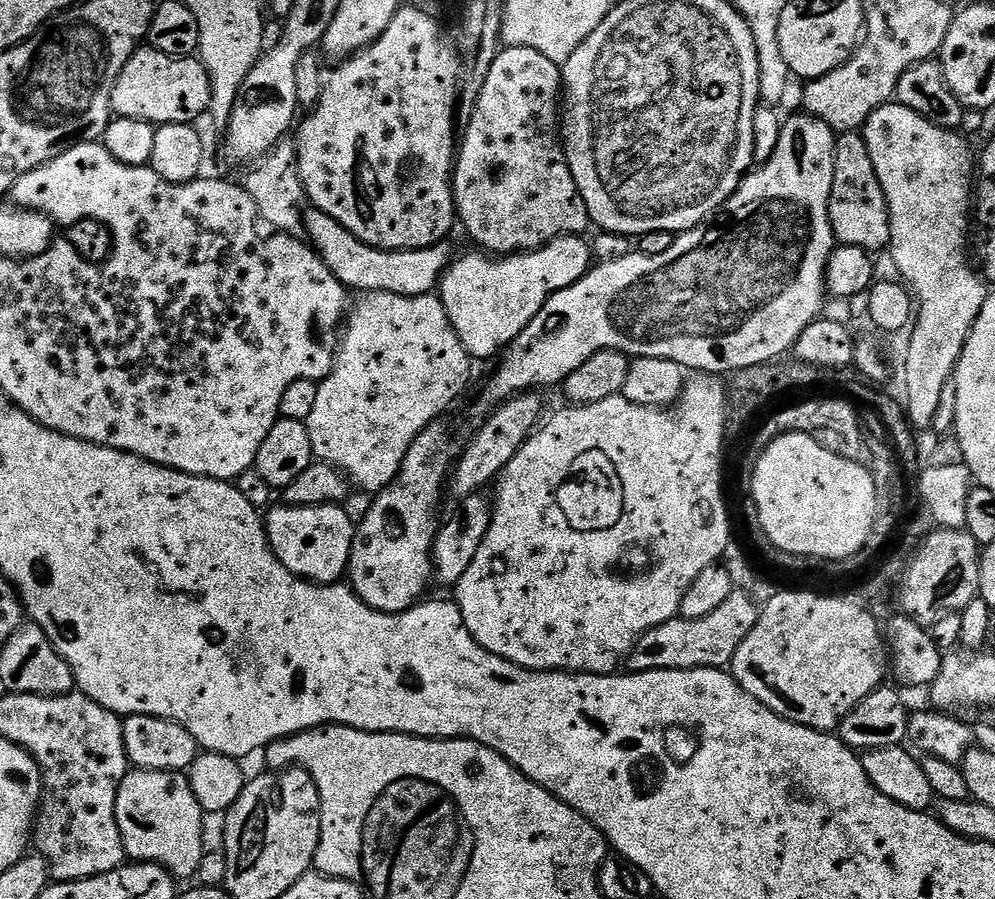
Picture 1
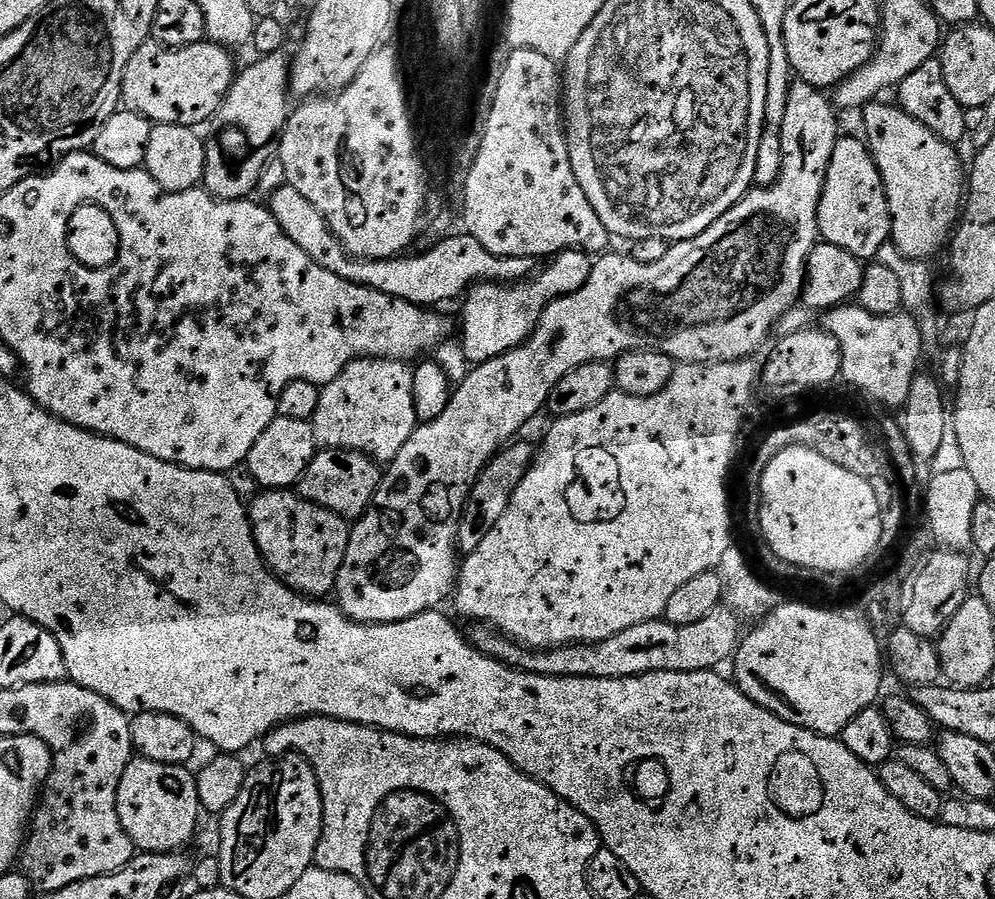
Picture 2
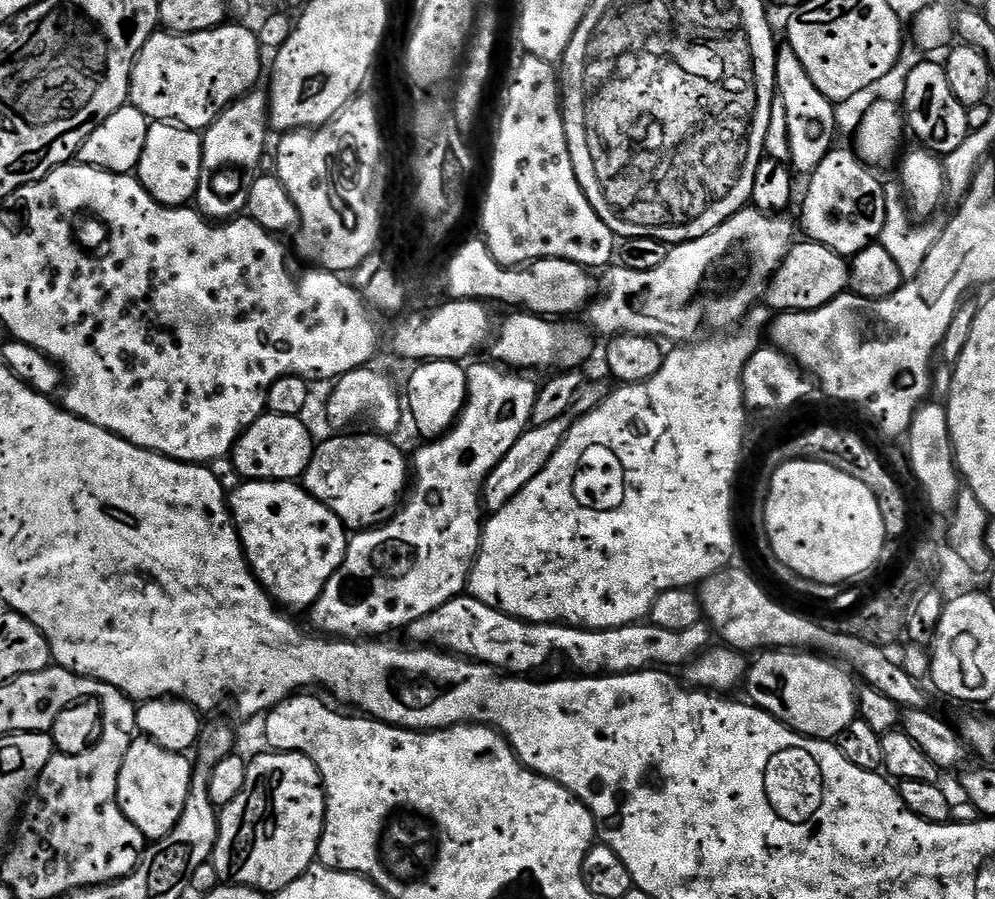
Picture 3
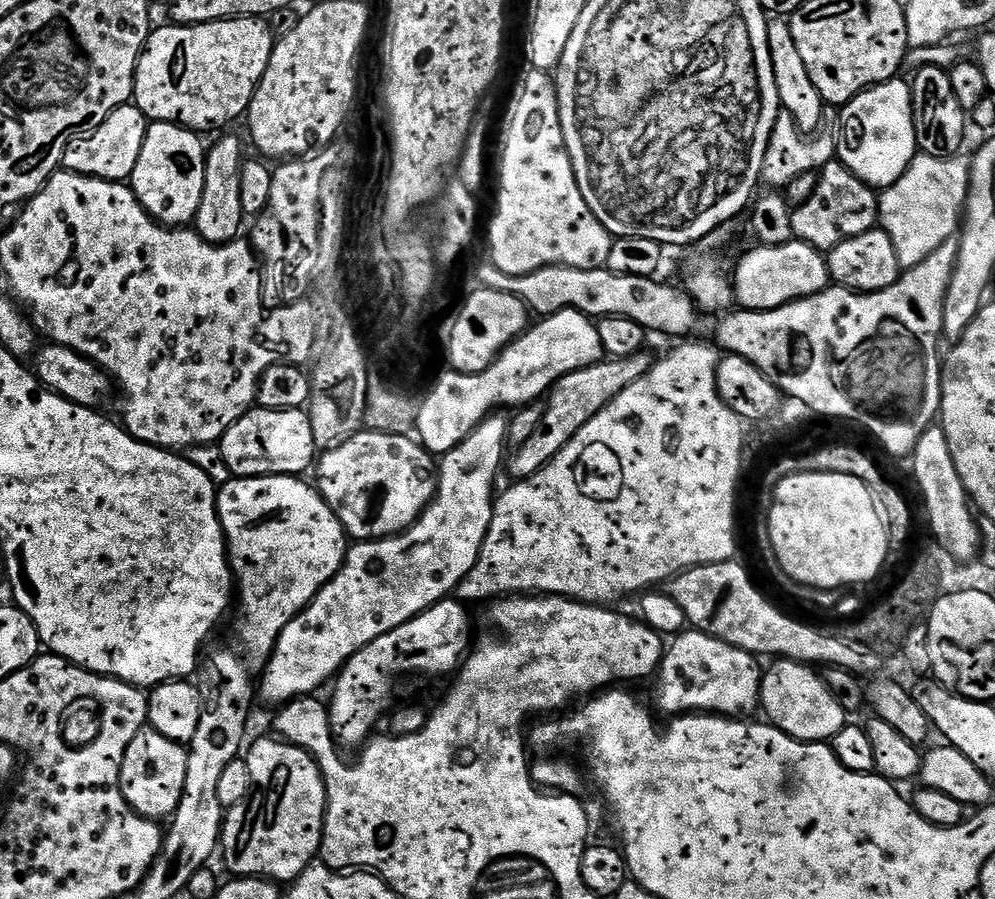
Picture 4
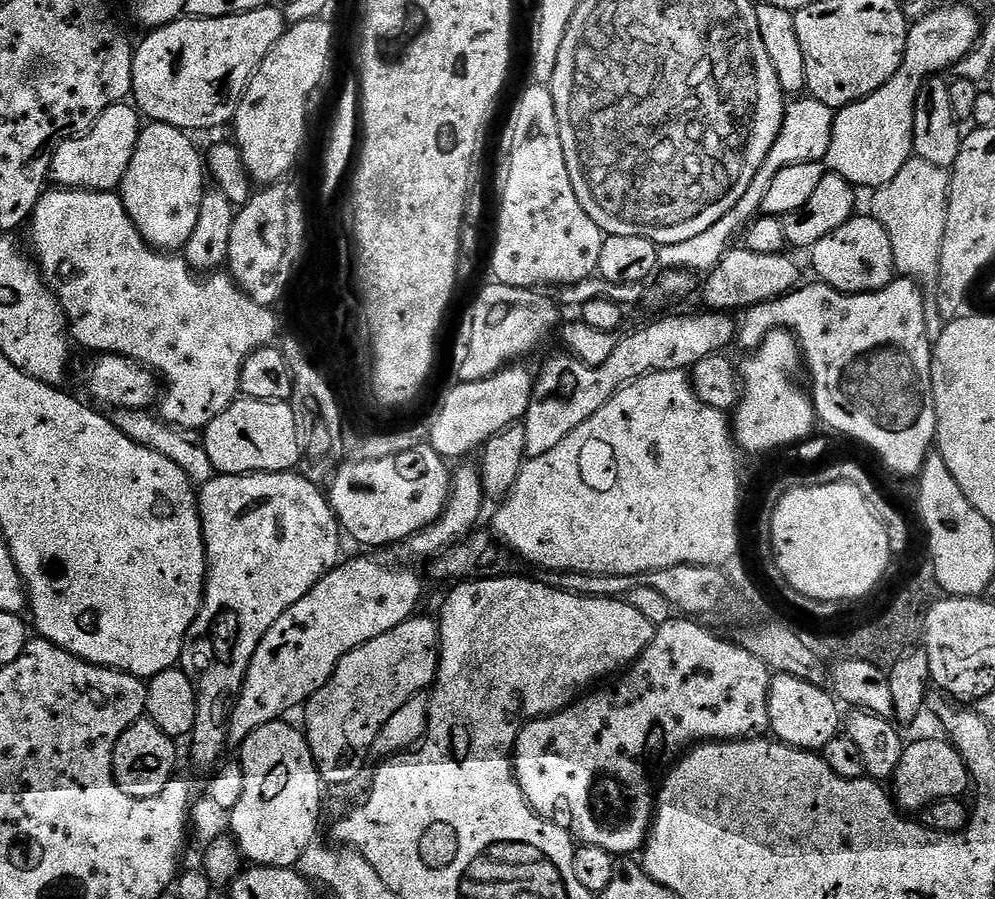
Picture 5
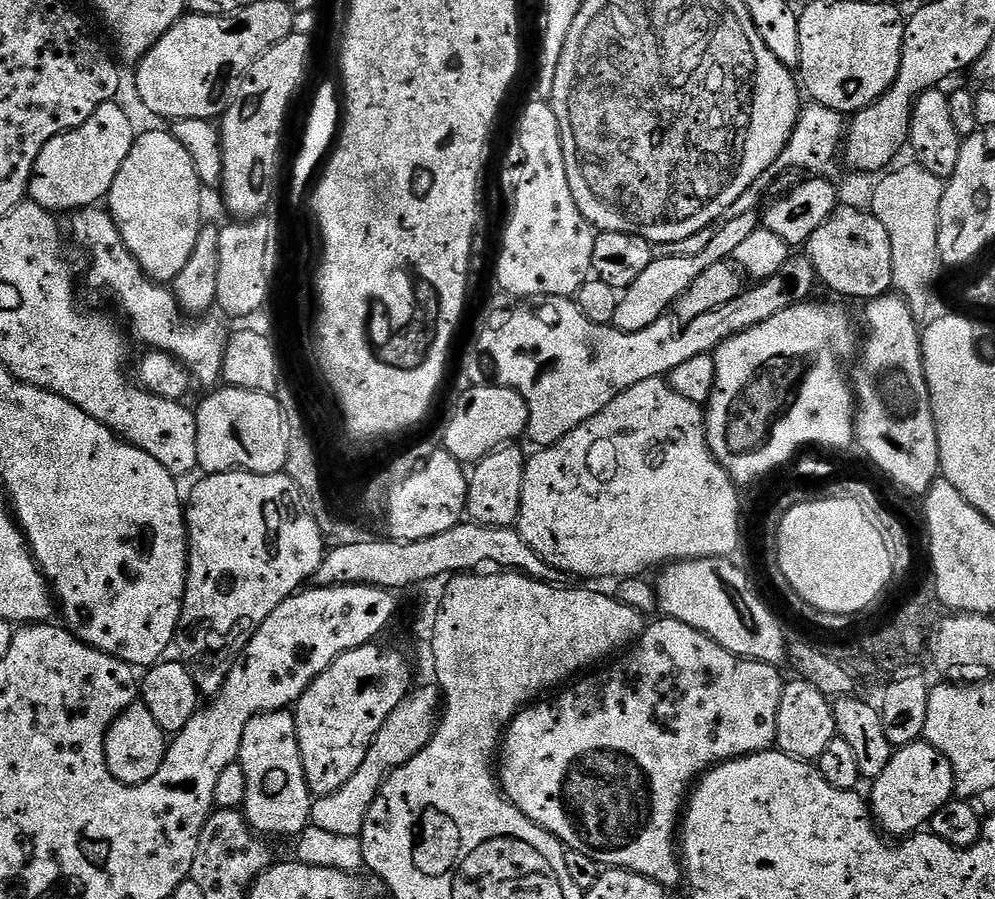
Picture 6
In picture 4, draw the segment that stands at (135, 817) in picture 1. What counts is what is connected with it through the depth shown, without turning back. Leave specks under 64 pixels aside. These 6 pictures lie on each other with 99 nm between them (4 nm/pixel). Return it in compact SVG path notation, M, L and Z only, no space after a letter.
M144 726L135 735L133 742L126 749L122 758L120 789L126 802L140 816L157 822L171 817L180 804L182 790L186 786L186 766L188 749L183 744L176 744L170 738L162 738L158 730Z

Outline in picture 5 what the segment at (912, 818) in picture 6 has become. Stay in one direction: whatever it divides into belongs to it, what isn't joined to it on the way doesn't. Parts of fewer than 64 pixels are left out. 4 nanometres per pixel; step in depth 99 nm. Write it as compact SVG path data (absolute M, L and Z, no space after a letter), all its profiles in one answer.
M916 740L905 747L894 777L894 800L901 809L909 808L904 810L919 813L935 800L954 800L965 795L963 792L968 788L969 765L955 743L944 740Z

